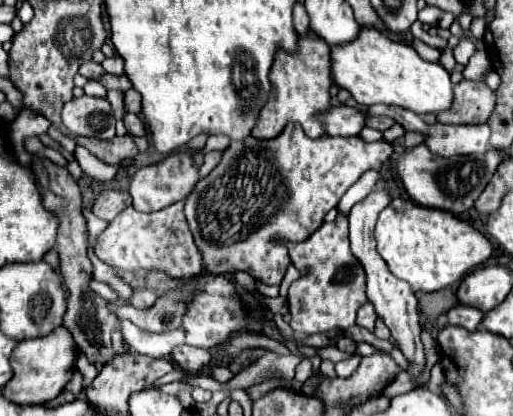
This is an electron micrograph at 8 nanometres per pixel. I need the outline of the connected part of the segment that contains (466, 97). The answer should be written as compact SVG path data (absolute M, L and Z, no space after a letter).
M461 80L453 92L453 110L437 116L443 124L485 124L495 110L497 94L483 80Z

